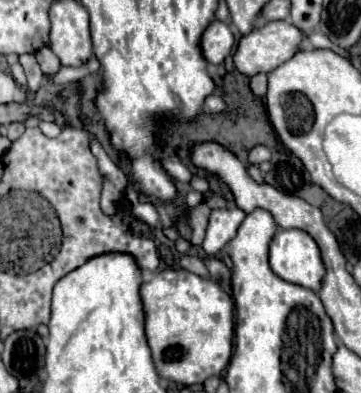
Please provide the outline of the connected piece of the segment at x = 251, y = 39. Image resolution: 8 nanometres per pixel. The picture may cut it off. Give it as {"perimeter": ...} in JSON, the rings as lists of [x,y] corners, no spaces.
{"perimeter":[[[270,21],[270,23],[258,25],[256,29],[240,37],[232,57],[234,69],[246,77],[252,77],[256,73],[268,73],[270,69],[276,69],[278,65],[288,61],[294,55],[294,49],[298,49],[302,39],[304,39],[304,33],[288,21]]]}

